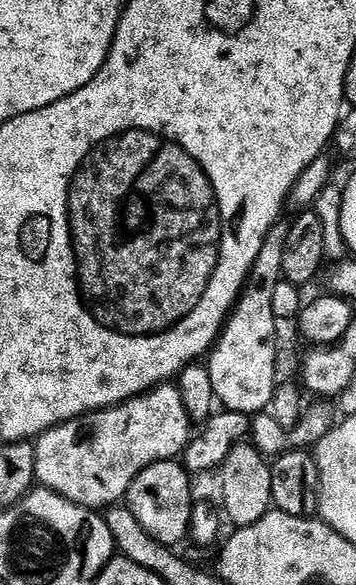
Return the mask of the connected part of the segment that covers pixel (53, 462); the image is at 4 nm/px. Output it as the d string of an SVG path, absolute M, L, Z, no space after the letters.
M178 385L152 386L128 402L82 414L40 434L34 439L35 481L73 504L102 511L126 499L133 480L146 466L178 459L193 437L191 426Z

